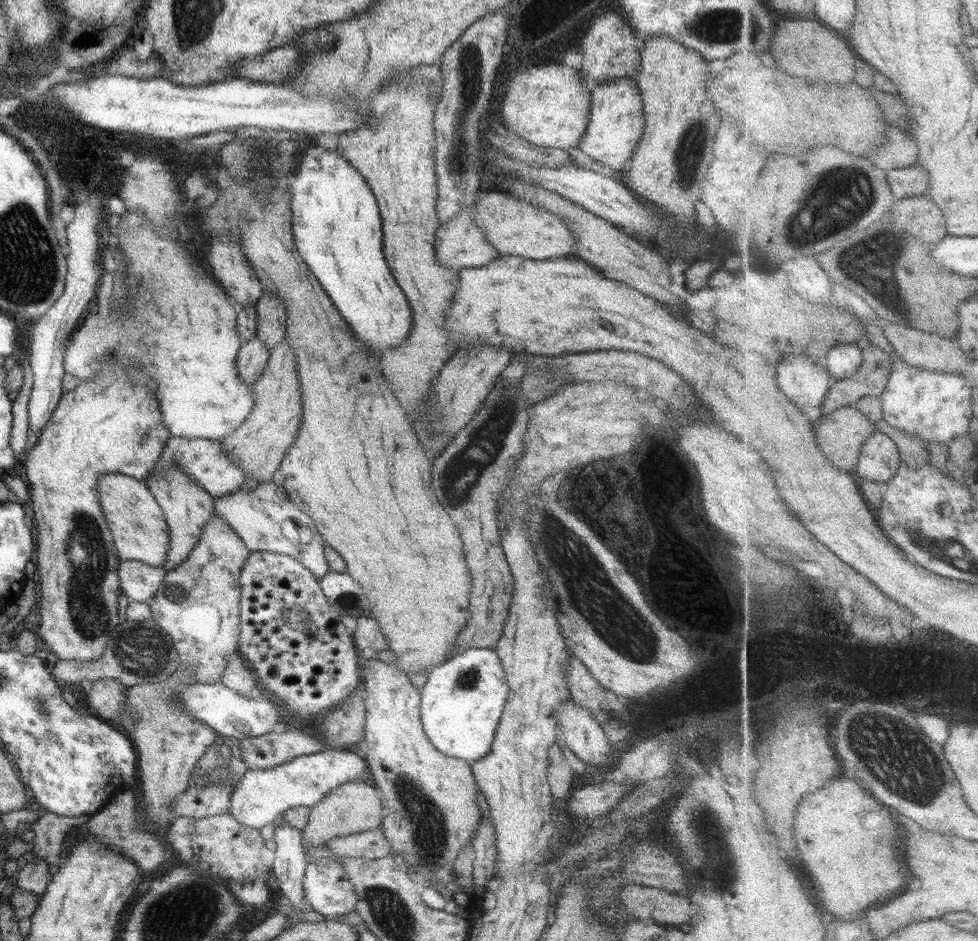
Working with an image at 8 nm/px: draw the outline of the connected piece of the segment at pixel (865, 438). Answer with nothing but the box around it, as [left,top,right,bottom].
[816,405,878,473]

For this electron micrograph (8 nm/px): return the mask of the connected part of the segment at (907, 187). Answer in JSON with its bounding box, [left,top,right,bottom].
[890,165,933,199]

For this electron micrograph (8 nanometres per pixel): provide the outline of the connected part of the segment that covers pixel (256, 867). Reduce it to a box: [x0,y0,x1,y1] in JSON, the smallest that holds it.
[190,812,270,884]

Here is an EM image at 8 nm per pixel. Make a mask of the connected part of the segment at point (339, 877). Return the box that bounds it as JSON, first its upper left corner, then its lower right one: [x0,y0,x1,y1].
[304,857,358,918]

